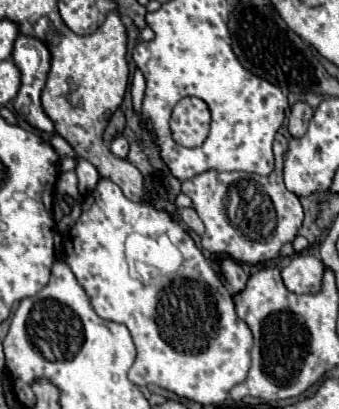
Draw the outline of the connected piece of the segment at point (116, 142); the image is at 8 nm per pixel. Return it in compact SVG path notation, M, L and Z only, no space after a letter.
M119 135L119 137L113 139L113 143L111 143L111 153L117 155L117 157L121 157L121 159L127 157L127 153L129 153L129 143L127 143L127 139L125 139L123 135Z

